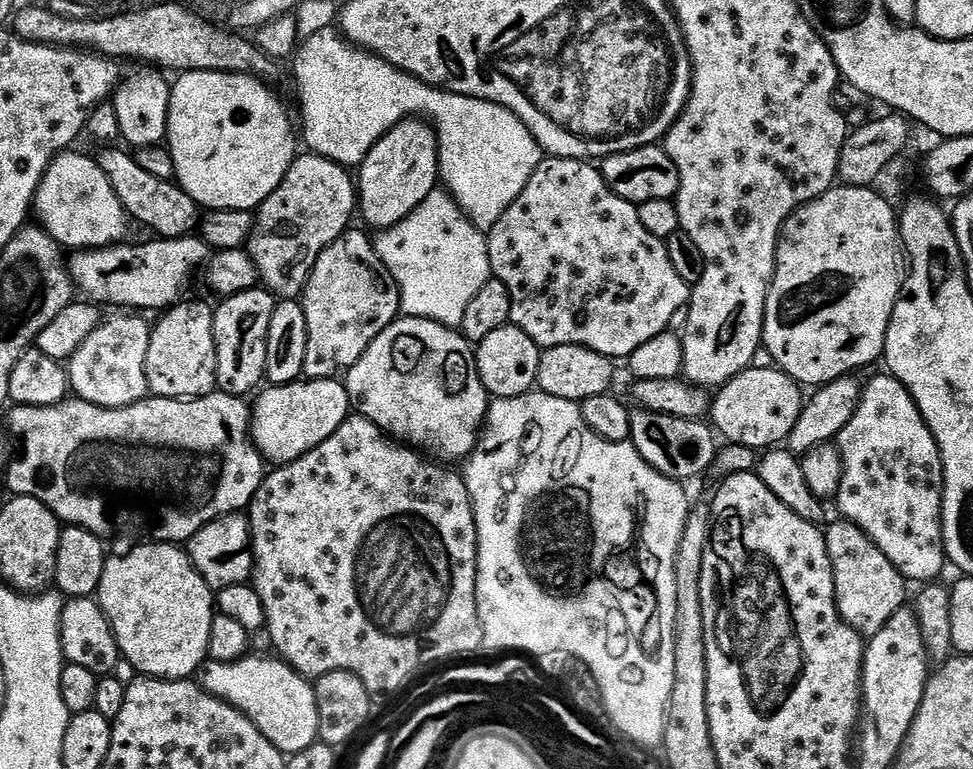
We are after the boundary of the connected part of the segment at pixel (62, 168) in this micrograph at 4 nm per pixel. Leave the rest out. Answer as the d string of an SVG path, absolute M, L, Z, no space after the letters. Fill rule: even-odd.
M65 150L52 159L36 191L35 215L40 215L39 223L61 249L111 248L125 239L130 217L99 163L76 151Z

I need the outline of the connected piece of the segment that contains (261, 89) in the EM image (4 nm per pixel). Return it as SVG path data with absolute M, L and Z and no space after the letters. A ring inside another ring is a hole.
M182 72L175 77L174 83L171 85L172 93L170 94L170 110L168 111L168 135L166 137L166 147L168 152L174 158L174 170L176 171L175 183L186 194L190 194L190 198L204 210L218 210L218 211L248 211L259 209L262 202L266 202L266 198L270 198L270 194L274 194L274 190L278 190L278 186L282 182L282 178L286 178L286 174L290 170L290 166L296 160L298 149L296 149L296 140L298 144L298 136L292 133L292 120L288 117L288 112L284 109L284 104L271 92L269 85L263 80L256 79L255 76L243 76L242 74L230 74L229 72Z

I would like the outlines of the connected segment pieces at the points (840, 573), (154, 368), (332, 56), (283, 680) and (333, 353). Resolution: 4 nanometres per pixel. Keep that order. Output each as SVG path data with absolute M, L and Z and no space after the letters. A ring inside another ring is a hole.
M840 518L827 525L824 532L826 550L830 554L834 586L836 587L836 608L845 624L859 632L861 637L871 638L894 618L896 611L905 607L904 587L906 581L900 571L878 550L878 546L856 524L849 524Z
M188 299L173 304L151 329L150 346L146 350L146 382L152 396L190 400L217 391L214 308L204 300Z
M328 28L306 38L296 48L291 64L296 84L300 87L300 116L304 119L302 140L308 143L309 153L330 158L336 164L359 166L372 147L394 126L409 118L423 118L434 129L436 140L440 143L440 180L443 187L480 232L487 234L492 231L498 218L502 218L518 194L526 190L526 182L530 182L534 170L538 170L542 159L540 143L513 112L489 100L459 96L434 88L417 76L387 64L381 56L351 46L339 31Z
M249 654L234 662L212 660L203 665L198 680L205 692L250 718L279 752L301 752L317 743L320 735L316 689L290 665L272 656Z
M356 226L349 227L314 262L312 273L302 293L302 303L306 314L306 362L304 363L304 376L309 380L327 380L347 373L362 358L362 354L401 315L400 288L394 278L388 275L380 256L376 252L373 237L367 231L359 232Z

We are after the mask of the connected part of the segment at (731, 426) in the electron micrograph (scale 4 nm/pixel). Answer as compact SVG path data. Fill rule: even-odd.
M749 366L715 393L710 404L711 427L732 444L771 450L783 445L790 430L794 430L794 422L798 422L804 409L805 397L800 392L801 385L779 368L758 370Z

